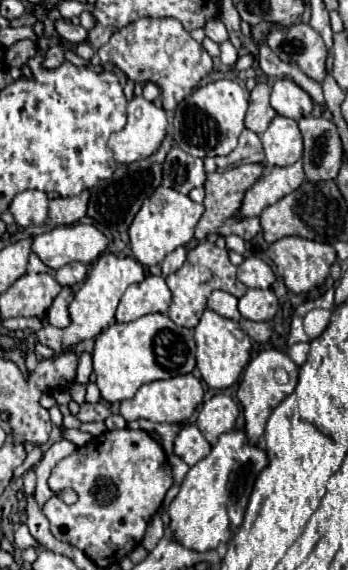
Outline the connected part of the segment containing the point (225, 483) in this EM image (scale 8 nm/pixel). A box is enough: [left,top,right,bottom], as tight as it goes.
[168,430,266,552]

